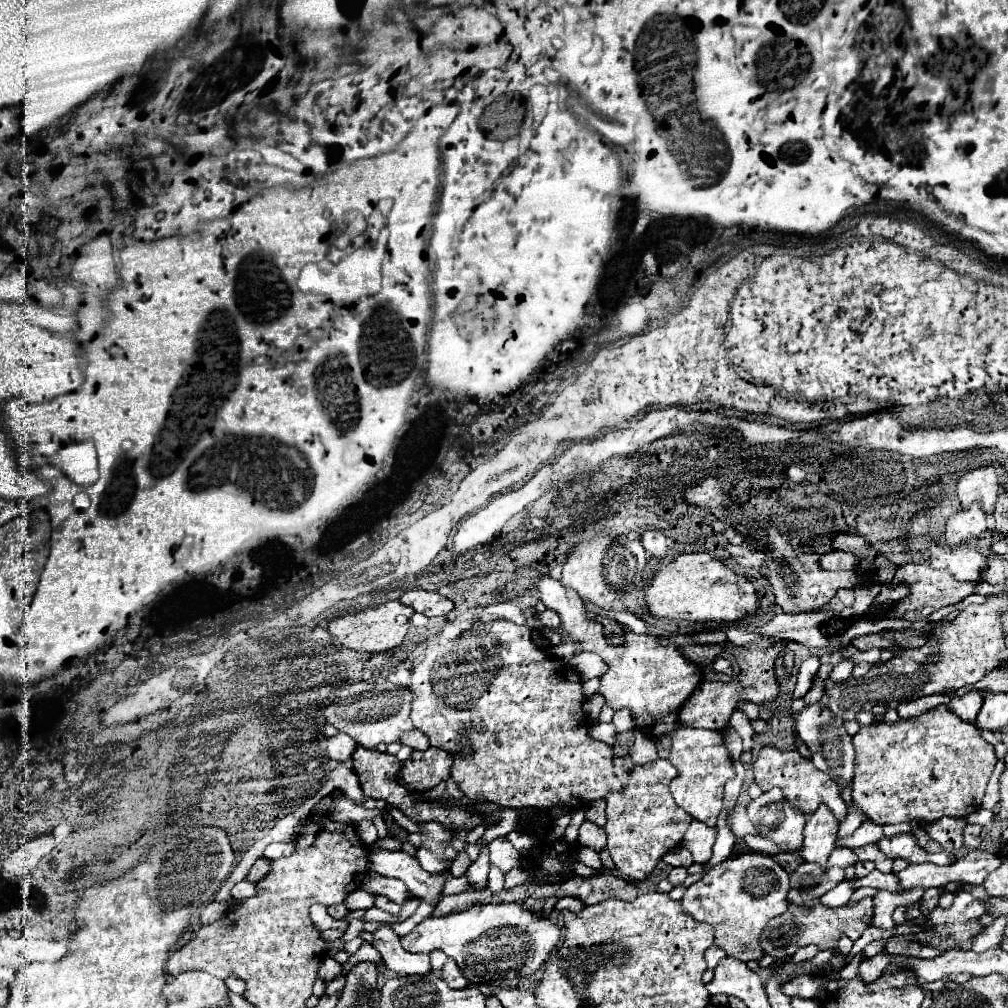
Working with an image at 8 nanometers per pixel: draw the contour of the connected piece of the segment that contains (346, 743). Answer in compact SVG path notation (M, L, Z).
M336 733L334 737L328 737L326 741L326 755L334 761L348 761L352 759L356 743L352 741L352 737L344 735L344 733Z

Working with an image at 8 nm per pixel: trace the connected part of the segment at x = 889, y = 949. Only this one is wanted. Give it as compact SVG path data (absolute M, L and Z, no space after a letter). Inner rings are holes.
M888 939L884 941L884 951L890 955L910 955L910 957L936 957L942 951L936 951L934 947L920 947L920 943L916 943L914 939Z

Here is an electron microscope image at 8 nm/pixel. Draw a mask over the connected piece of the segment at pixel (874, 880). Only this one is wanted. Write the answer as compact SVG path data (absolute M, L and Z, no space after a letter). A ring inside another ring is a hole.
M872 871L870 875L858 879L854 877L854 887L860 889L860 887L874 887L874 889L888 889L888 891L902 891L900 885L896 883L896 875L894 873L880 873L880 871Z

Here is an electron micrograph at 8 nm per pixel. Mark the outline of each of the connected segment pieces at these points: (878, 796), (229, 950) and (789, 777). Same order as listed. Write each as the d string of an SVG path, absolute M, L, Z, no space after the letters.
M940 705L918 717L898 719L894 725L878 721L868 727L860 727L860 731L852 739L856 749L852 799L878 825L904 821L934 823L944 815L968 817L982 807L988 779L998 761L994 747L978 735L976 727L964 723L958 715L952 715L946 705Z
M338 825L336 833L314 833L306 845L306 835L296 839L296 853L272 861L270 873L258 883L258 893L252 899L240 901L240 905L226 913L220 921L202 927L196 937L172 953L170 973L172 977L184 971L208 971L220 979L236 973L238 951L268 951L274 943L280 943L284 933L308 927L310 907L314 903L336 905L344 903L348 893L360 889L362 877L368 871L368 851L360 843L352 825Z
M764 743L758 749L758 755L756 757L758 759L754 759L754 763L752 763L754 781L758 783L758 787L762 791L770 791L772 787L782 787L786 799L794 807L800 807L802 811L812 813L812 811L816 811L816 807L820 803L826 803L840 821L844 819L844 815L846 815L846 803L840 797L838 783L830 775L826 775L824 771L816 769L814 763L810 759L804 759L796 749L794 751L774 751L770 755L770 743Z

